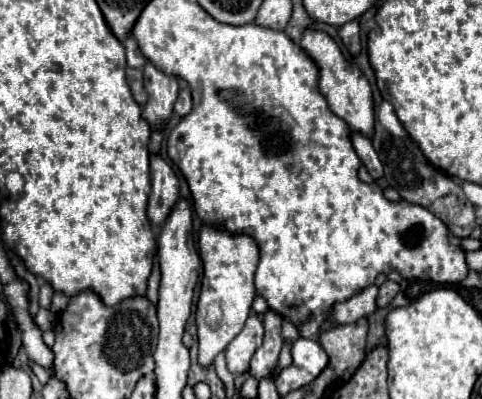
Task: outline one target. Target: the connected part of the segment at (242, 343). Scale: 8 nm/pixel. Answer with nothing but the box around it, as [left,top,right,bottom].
[227,313,263,375]

